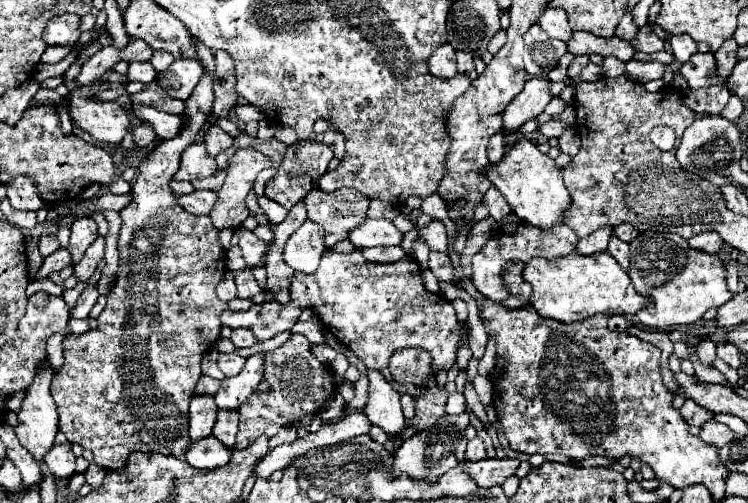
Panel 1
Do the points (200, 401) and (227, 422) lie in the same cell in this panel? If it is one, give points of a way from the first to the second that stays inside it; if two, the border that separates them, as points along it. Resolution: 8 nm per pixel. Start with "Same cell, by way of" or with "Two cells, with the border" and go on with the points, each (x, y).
Two cells, with the border (212, 436), (212, 431), (214, 430), (215, 422), (217, 421), (217, 414), (219, 409)

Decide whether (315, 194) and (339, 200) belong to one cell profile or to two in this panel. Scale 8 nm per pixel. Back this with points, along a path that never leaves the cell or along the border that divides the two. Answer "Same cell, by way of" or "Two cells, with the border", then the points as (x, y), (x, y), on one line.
Same cell, by way of (327, 198)

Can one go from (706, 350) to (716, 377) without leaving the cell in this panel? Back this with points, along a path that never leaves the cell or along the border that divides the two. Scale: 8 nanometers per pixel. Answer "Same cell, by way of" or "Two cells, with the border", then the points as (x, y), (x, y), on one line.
Two cells, with the border (694, 350), (696, 355), (698, 355), (698, 359), (700, 359), (700, 361), (705, 366), (711, 366)

